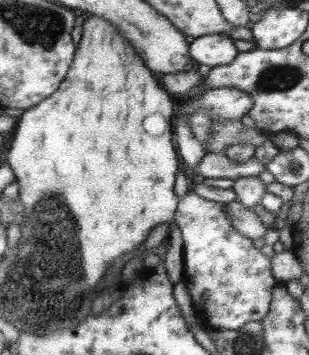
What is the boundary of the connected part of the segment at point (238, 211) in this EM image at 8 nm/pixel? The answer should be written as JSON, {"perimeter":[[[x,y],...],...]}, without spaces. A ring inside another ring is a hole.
{"perimeter":[[[238,201],[226,203],[222,207],[230,226],[243,237],[252,240],[257,245],[261,243],[267,227],[262,225],[252,210],[245,209]]]}

